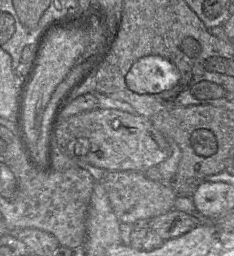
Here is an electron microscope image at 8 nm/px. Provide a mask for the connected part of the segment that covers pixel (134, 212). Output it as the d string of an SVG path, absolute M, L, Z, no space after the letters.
M110 171L100 181L104 187L111 208L120 223L133 224L137 220L151 219L174 207L177 197L167 182L147 179L138 171Z

